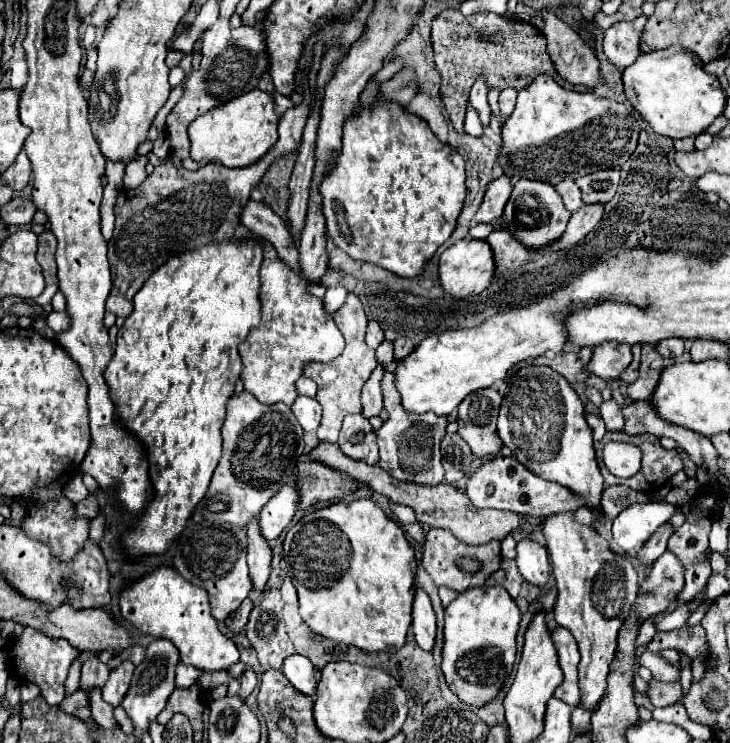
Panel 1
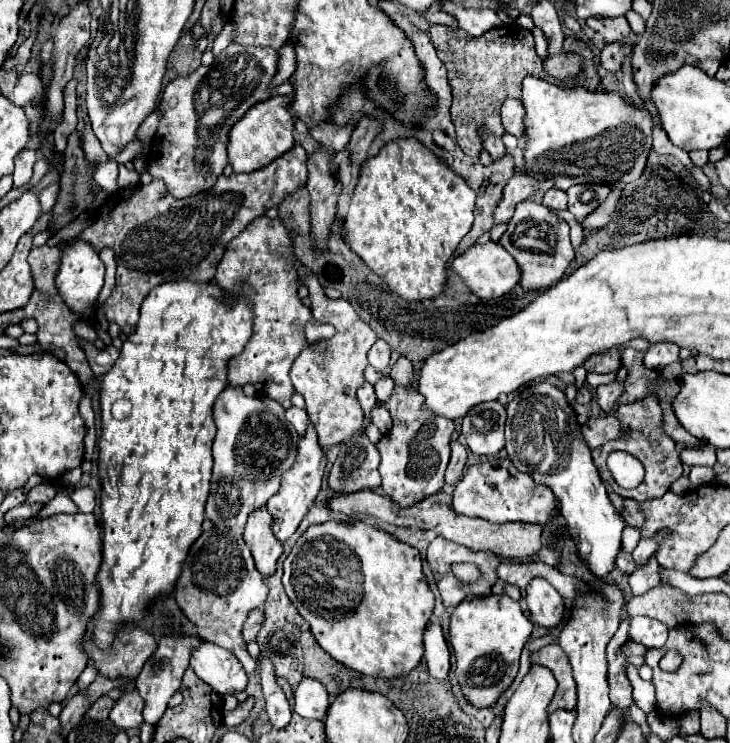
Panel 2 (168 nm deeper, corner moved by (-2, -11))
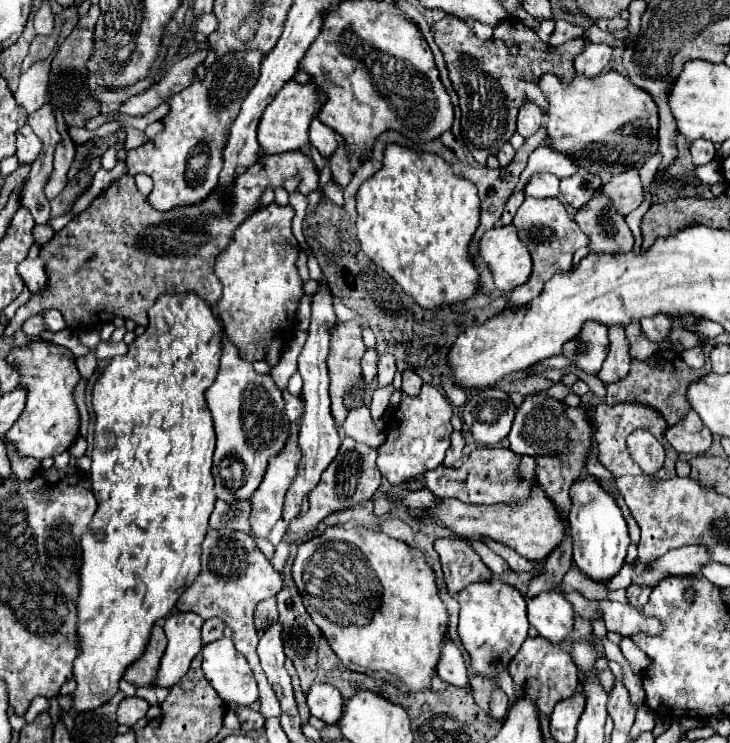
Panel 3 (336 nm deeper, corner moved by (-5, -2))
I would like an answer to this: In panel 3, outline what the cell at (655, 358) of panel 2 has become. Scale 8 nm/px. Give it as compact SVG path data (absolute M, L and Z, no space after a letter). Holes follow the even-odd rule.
M656 315L654 319L642 319L640 325L650 341L664 341L670 329L674 327L674 323L666 315Z

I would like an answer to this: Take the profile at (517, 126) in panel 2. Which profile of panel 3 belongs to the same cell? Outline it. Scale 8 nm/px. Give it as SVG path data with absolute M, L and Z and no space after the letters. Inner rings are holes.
M526 103L518 113L518 133L522 137L534 135L542 125L542 111L534 103Z

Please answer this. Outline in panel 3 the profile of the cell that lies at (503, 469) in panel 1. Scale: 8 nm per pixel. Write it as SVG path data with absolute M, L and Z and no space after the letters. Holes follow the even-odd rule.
M480 447L468 455L460 467L438 465L434 471L426 471L426 487L436 497L452 497L464 503L492 505L492 503L516 503L530 495L532 485L536 483L536 463L532 457L518 455L504 447Z

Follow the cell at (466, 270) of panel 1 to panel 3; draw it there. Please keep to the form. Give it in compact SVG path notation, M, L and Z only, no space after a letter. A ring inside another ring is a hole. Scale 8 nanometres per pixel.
M514 225L486 231L480 241L480 255L494 275L494 285L504 293L524 285L530 279L530 251L520 241Z

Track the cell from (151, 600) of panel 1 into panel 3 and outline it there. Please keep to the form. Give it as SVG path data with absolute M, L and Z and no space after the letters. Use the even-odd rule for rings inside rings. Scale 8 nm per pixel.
M218 639L204 649L204 675L226 705L250 707L258 701L254 675L230 639Z

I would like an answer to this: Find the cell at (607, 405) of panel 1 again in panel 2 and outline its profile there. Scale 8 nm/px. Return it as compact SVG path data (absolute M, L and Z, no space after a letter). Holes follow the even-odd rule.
M611 382L611 384L605 384L605 386L597 388L597 402L599 402L599 406L605 414L613 414L613 406L619 400L621 392L623 392L621 382Z

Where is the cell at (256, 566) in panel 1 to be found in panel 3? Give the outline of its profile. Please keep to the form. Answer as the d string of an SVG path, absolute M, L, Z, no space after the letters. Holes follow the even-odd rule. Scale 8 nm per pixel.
M290 423L290 439L286 441L286 447L282 447L282 451L278 455L274 455L274 459L270 459L270 467L266 469L266 475L258 487L258 491L254 491L252 495L252 515L250 515L250 525L252 525L252 533L258 539L266 539L270 529L274 527L274 523L280 519L282 515L282 503L284 503L284 495L298 471L298 463L300 463L300 447L298 447L298 423Z

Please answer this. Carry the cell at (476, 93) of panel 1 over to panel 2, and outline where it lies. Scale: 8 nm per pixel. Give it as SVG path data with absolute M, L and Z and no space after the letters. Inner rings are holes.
M479 132L479 136L483 136L483 148L491 154L493 160L499 160L505 154L505 146L499 136L487 136L487 132Z

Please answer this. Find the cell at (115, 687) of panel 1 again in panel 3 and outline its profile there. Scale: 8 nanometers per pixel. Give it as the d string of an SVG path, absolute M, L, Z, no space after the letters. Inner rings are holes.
M126 697L118 705L118 723L134 727L142 717L146 717L148 707L150 707L148 701L144 701L140 697Z

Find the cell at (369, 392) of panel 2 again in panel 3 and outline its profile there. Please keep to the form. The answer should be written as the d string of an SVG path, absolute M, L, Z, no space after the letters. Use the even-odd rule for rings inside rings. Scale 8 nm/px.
M366 349L364 357L362 357L362 375L364 375L366 385L370 385L374 381L374 377L376 377L376 363L378 363L376 351L374 349Z

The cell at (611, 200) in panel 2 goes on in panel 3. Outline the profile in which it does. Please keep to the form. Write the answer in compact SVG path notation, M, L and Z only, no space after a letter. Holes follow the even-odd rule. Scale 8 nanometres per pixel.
M636 169L624 171L620 175L614 175L610 183L604 185L604 191L612 197L614 207L622 213L628 215L630 211L638 209L640 203L644 201L644 193L642 193L642 181Z

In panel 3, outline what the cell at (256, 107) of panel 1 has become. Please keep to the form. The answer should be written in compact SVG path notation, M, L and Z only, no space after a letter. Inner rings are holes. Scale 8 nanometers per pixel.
M288 81L278 95L274 97L274 101L266 107L260 125L258 125L258 143L262 147L262 151L266 155L274 155L274 153L286 153L286 151L296 151L302 149L304 145L308 145L308 127L312 117L318 115L322 103L326 101L326 95L314 87L314 83L296 83L296 81Z

